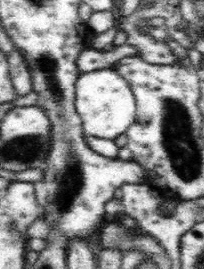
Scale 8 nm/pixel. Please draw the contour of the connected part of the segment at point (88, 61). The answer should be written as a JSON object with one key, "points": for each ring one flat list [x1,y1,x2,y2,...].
{"points":[[126,43,102,54,100,50,96,50,93,47,87,48,80,55,77,55,77,73,87,73,89,71,95,71,96,69,105,69,105,67,107,69,114,69,113,65,119,59,123,59,123,56,127,57,127,55,137,56,137,49]]}

